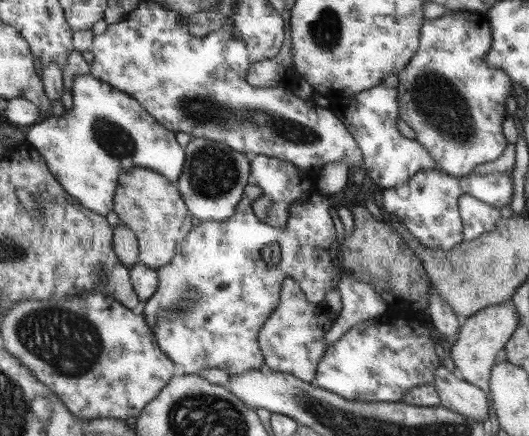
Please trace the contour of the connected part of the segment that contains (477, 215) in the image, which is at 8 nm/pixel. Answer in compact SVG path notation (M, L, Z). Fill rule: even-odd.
M462 195L460 198L460 214L464 221L465 241L477 239L496 228L501 220L501 210L492 208L478 197Z

